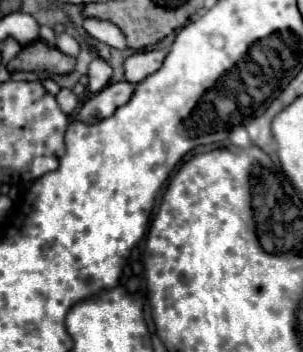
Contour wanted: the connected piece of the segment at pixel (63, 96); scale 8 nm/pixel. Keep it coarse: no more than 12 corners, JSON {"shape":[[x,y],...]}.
{"shape":[[61,88],[57,102],[65,114],[71,114],[79,104],[69,88]]}

